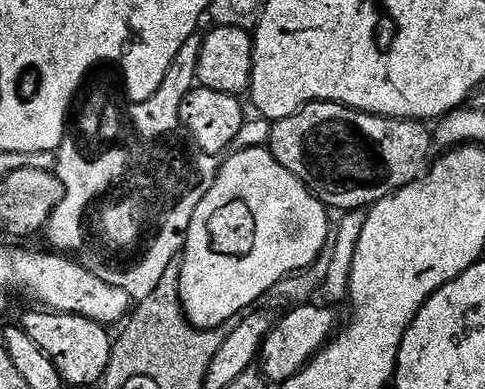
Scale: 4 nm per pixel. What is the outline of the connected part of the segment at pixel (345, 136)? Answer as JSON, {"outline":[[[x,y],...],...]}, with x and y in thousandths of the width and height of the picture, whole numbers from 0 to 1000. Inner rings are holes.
{"outline":[[[637,262],[602,298],[563,316],[555,329],[553,383],[565,409],[586,432],[594,432],[602,452],[616,458],[674,535],[689,537],[691,530],[697,545],[771,530],[802,499],[814,499],[829,478],[860,463],[889,414],[891,334],[876,311],[786,303],[781,293],[720,283],[697,262]]]}

